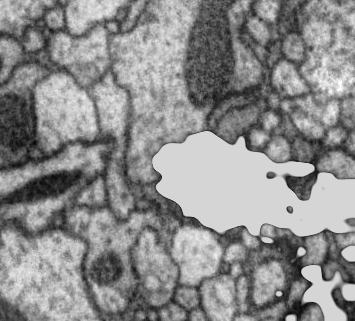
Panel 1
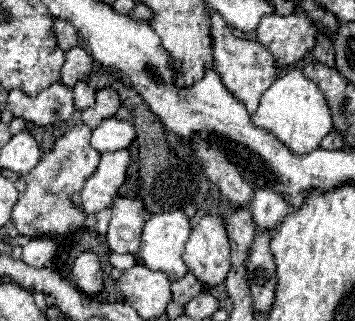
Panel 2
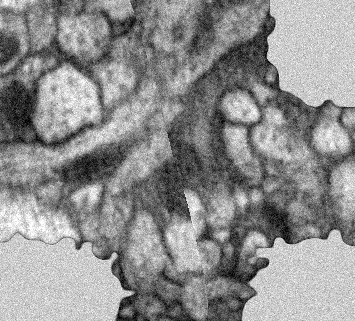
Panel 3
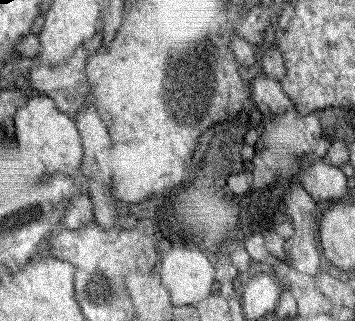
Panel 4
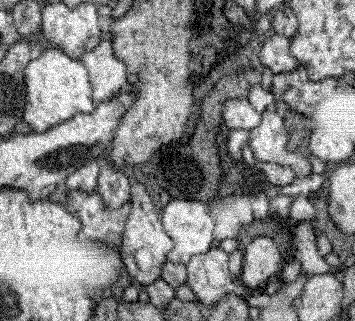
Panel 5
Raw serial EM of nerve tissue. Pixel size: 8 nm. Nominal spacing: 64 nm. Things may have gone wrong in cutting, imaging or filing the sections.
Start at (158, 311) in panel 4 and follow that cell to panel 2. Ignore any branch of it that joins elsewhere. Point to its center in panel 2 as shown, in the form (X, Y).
(206, 254)

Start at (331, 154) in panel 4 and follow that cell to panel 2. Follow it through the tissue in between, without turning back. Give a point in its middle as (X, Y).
(0, 135)

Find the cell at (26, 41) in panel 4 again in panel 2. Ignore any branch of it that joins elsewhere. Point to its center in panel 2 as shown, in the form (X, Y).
(283, 5)

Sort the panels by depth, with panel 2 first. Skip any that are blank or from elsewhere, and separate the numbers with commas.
2, 3, 5, 1, 4

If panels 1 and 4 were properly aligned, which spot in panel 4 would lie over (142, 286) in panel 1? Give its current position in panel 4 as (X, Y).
(133, 306)

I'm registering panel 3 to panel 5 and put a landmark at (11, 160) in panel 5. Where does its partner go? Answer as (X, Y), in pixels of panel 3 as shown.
(18, 170)

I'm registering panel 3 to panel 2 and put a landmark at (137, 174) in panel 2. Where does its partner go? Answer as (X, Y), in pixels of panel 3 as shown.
(211, 145)

